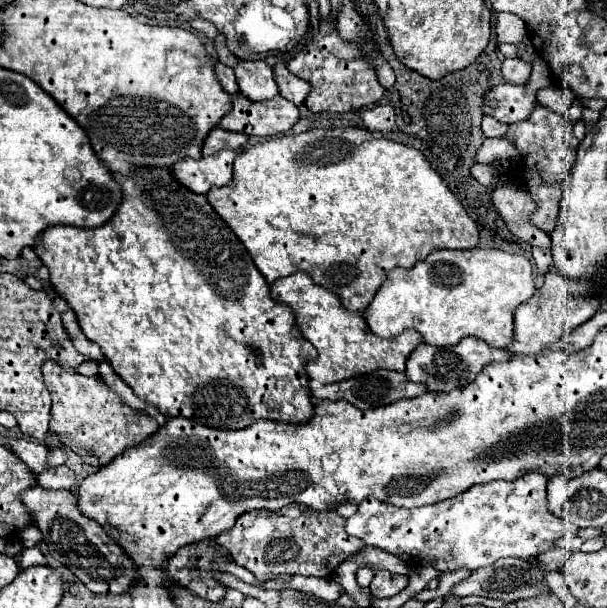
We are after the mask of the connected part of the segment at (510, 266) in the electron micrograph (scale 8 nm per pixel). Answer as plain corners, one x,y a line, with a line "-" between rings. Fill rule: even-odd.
435,250
413,268
395,268
387,274
385,282
375,292
375,298
365,308
365,322
369,330
381,338
391,338
407,328
417,330
425,344
451,346
461,338
475,336
495,348
507,348
513,338
513,314
519,304
529,302
535,296
531,262
523,256
515,256
503,250

